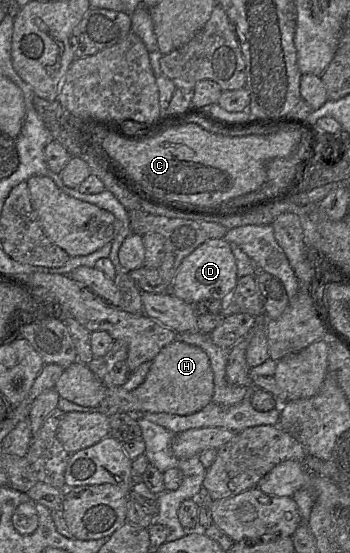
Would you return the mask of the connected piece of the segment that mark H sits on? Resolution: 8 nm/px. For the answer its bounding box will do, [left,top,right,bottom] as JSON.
[101,340,214,415]

